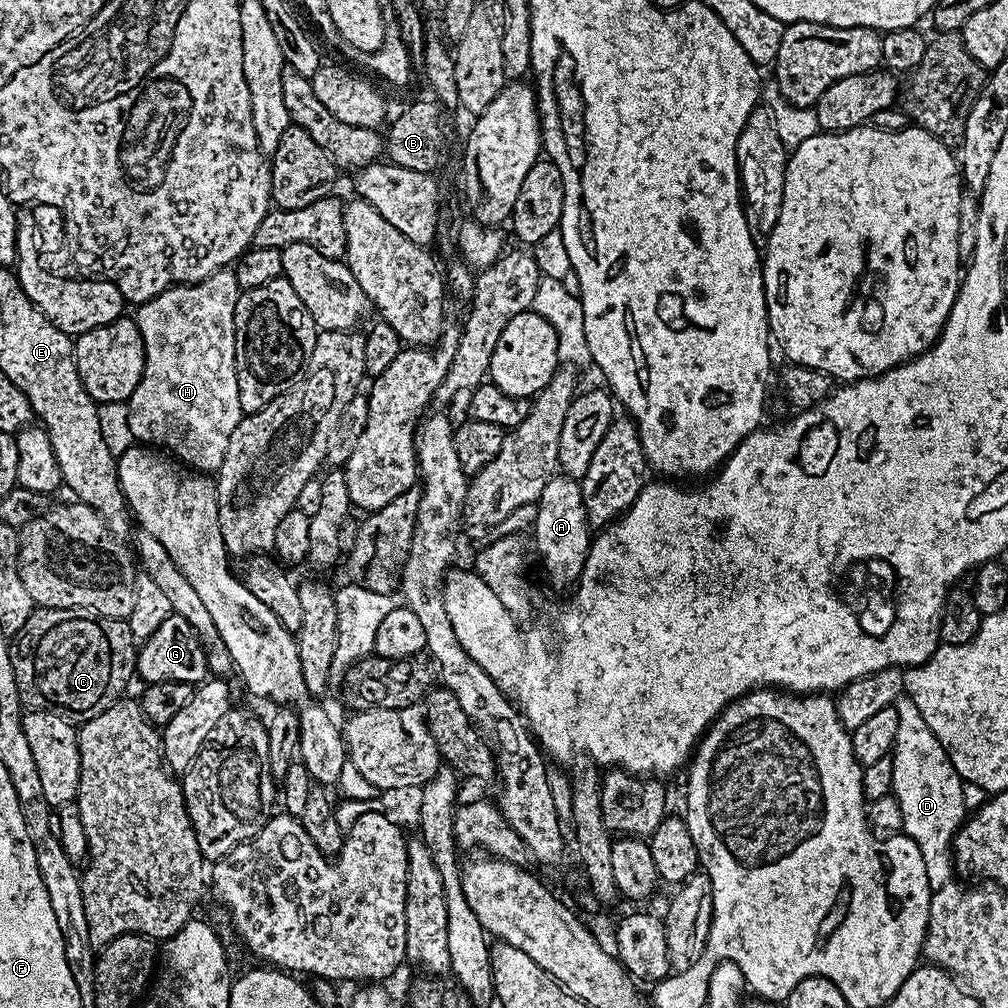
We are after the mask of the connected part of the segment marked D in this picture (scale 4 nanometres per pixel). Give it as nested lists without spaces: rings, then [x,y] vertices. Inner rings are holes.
[[[907,694],[899,696],[894,707],[898,710],[898,734],[896,747],[891,753],[894,774],[892,775],[891,794],[895,796],[902,814],[902,832],[909,836],[922,850],[922,858],[926,862],[926,878],[928,885],[934,890],[949,883],[954,876],[954,857],[952,855],[952,840],[966,819],[966,801],[964,799],[965,783],[954,770],[946,750],[942,750],[942,742],[934,738],[930,726],[922,719],[918,706],[914,706],[914,698]]]

